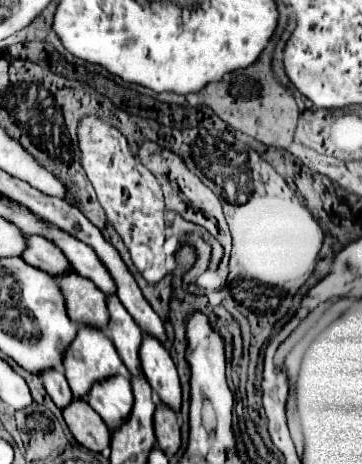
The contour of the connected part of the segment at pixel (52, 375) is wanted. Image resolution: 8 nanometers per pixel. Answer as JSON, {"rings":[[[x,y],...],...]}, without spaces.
{"rings":[[[45,368],[39,374],[39,378],[43,380],[43,386],[45,386],[47,394],[51,396],[51,400],[59,408],[63,408],[65,404],[69,404],[69,400],[73,398],[73,394],[71,394],[71,388],[69,388],[69,384],[67,384],[67,380],[65,380],[63,374],[59,374],[55,368]]]}

